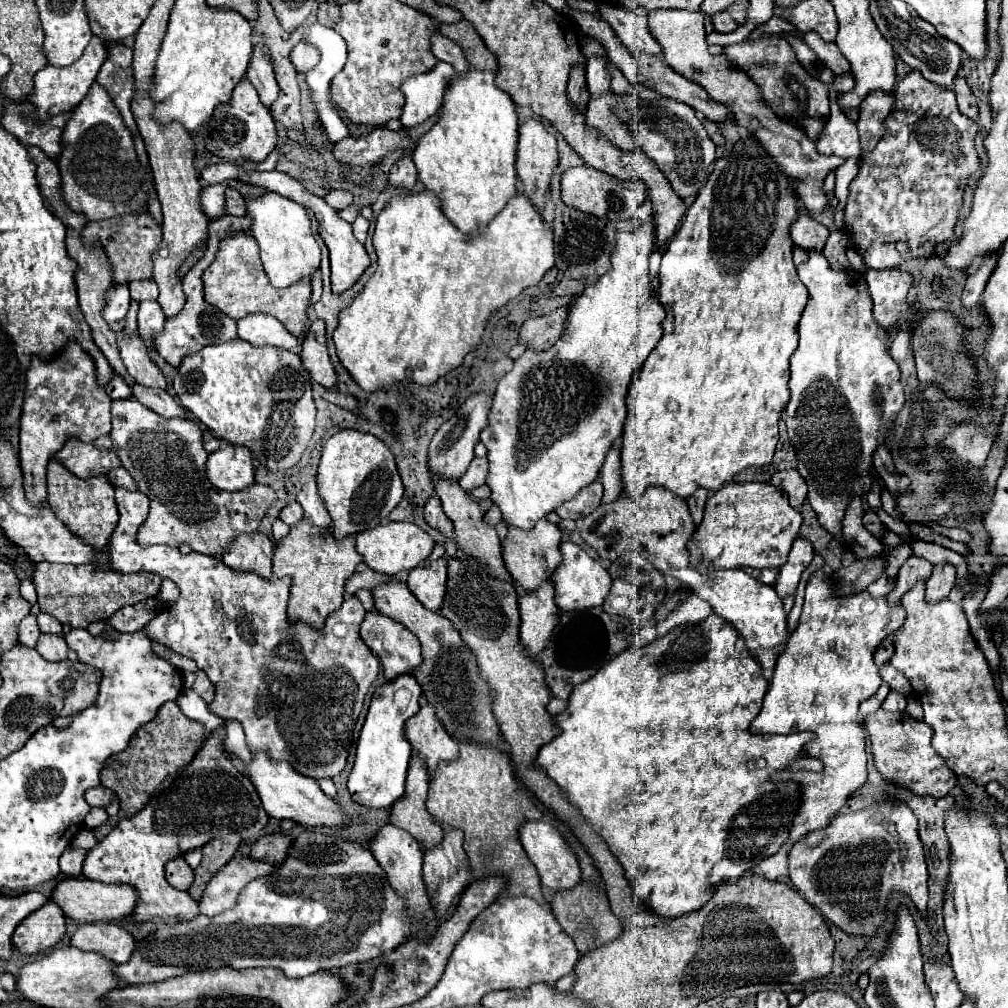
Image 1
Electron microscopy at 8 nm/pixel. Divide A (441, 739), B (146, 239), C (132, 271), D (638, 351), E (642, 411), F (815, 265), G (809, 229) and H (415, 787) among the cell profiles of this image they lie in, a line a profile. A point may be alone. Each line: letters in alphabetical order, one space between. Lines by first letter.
A
B C
D
E
F
G
H

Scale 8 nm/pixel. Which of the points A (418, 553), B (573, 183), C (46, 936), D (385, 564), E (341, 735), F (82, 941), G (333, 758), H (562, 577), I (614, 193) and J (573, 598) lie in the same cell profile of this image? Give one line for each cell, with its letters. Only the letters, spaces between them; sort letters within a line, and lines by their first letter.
A D
B I
C
E G
F
H J

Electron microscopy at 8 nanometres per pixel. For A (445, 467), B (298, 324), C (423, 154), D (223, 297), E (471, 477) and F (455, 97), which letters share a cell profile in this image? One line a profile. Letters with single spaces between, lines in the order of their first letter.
A
B D
C F
E

